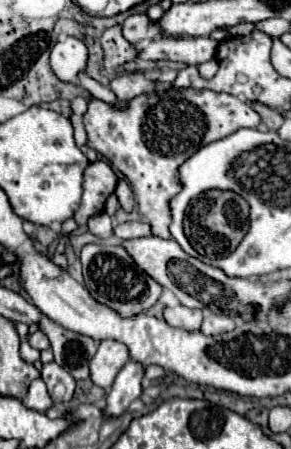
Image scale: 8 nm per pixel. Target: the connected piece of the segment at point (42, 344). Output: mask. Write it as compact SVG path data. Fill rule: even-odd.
M40 330L34 332L34 334L28 338L28 342L30 342L30 346L36 348L36 350L48 350L48 348L50 348L50 342L48 342L46 334L42 334Z

